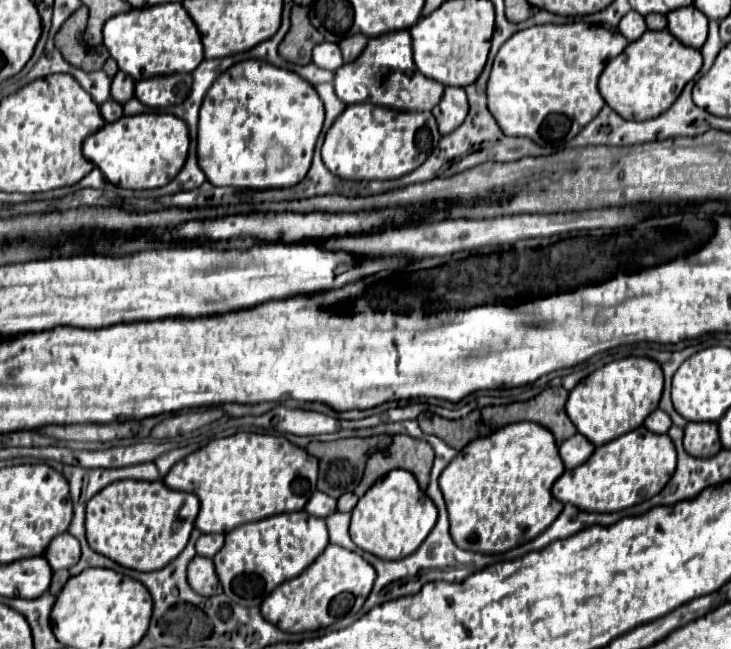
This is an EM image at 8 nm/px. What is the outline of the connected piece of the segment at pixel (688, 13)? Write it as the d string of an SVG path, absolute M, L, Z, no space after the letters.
M695 8L673 10L667 14L667 30L685 46L701 48L707 40L707 18Z

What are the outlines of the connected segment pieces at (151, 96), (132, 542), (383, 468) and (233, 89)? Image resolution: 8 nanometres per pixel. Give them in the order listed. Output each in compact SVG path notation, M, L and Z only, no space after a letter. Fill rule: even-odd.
M167 74L135 84L135 98L151 108L181 104L191 92L191 74Z
M119 480L87 502L87 542L95 552L125 568L139 572L161 570L183 552L195 526L197 512L199 498L195 494L169 490L161 480Z
M397 434L397 436L393 436L393 442L385 452L375 452L367 460L365 474L355 488L355 494L363 496L377 478L385 476L387 472L391 472L395 468L409 470L417 478L421 490L425 490L427 482L429 482L431 464L433 464L433 450L425 440Z
M243 60L225 70L203 98L197 160L213 186L291 188L311 166L321 126L323 102L307 80L263 60Z

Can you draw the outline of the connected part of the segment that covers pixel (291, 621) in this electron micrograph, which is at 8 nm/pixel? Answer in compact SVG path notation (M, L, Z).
M329 544L303 574L283 582L263 600L261 614L263 618L267 618L267 622L279 626L283 632L305 632L325 628L347 614L357 614L363 602L367 600L373 582L375 570L369 562L365 562L355 552Z

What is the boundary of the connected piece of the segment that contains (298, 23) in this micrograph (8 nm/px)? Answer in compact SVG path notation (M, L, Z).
M293 6L293 16L291 16L291 28L287 32L287 36L283 38L283 42L279 44L279 54L287 60L287 62L293 62L293 64L309 64L311 62L311 50L323 42L323 36L311 26L309 18L309 8L303 8L303 6Z

